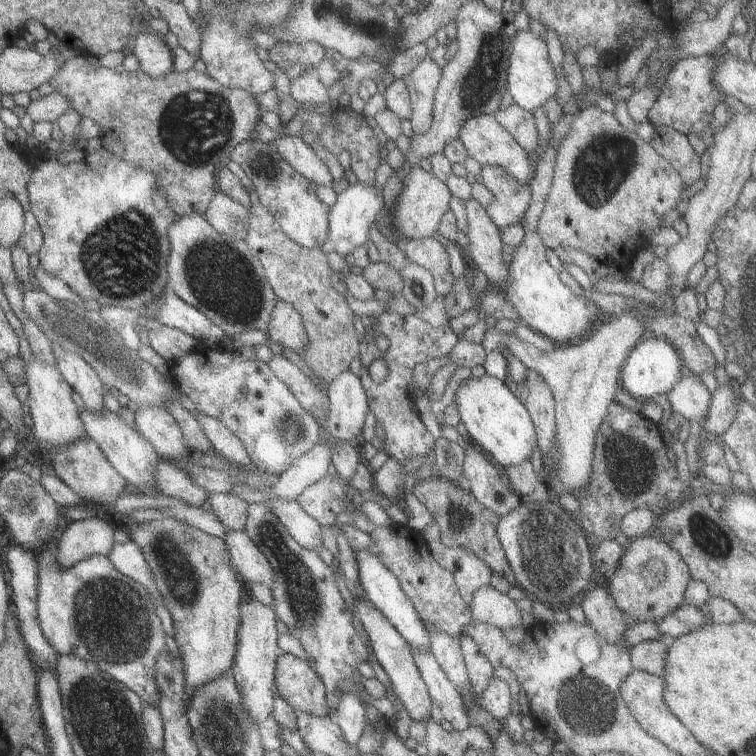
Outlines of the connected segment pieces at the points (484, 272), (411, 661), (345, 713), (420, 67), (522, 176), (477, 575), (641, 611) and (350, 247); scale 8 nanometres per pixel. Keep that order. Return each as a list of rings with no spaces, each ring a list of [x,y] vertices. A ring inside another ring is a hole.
[[[473,198],[465,202],[465,238],[467,246],[463,258],[469,268],[475,268],[479,276],[485,276],[493,288],[501,292],[507,280],[507,266],[501,260],[499,226],[489,220],[485,208]]]
[[[367,600],[363,602],[355,602],[355,614],[363,626],[363,630],[367,632],[369,636],[369,646],[371,646],[371,652],[373,656],[377,658],[379,666],[383,668],[383,672],[387,674],[389,678],[389,684],[391,684],[391,690],[393,694],[397,696],[397,702],[403,706],[403,710],[407,712],[407,716],[415,722],[421,722],[421,724],[427,724],[429,722],[429,712],[431,712],[431,698],[429,698],[429,692],[419,676],[419,670],[415,666],[415,658],[413,658],[413,650],[409,648],[409,644],[401,638],[401,634],[397,630],[393,630],[393,626],[383,618],[381,612],[377,612]]]
[[[341,692],[337,706],[331,710],[329,716],[341,728],[347,744],[355,746],[359,742],[363,728],[367,726],[365,704],[359,700],[359,696],[351,692]]]
[[[425,56],[411,72],[405,72],[405,76],[401,78],[409,92],[409,104],[411,104],[409,122],[413,134],[423,134],[431,126],[433,98],[439,78],[441,78],[441,68],[429,56]]]
[[[481,114],[481,116],[475,116],[475,118],[469,118],[467,122],[463,122],[461,130],[459,130],[459,136],[457,136],[465,150],[467,150],[467,156],[473,158],[475,162],[483,166],[499,166],[501,170],[505,170],[513,180],[517,180],[521,186],[527,186],[531,180],[533,180],[533,156],[527,154],[527,150],[523,150],[519,146],[519,142],[515,142],[515,138],[503,128],[499,126],[499,122],[495,120],[493,114]]]
[[[451,548],[451,550],[447,550],[447,554],[443,556],[441,562],[451,568],[457,592],[467,606],[471,604],[471,598],[479,588],[489,586],[491,570],[477,556],[469,554],[467,550]]]
[[[645,534],[643,538],[635,538],[629,542],[629,548],[621,556],[615,572],[607,580],[607,590],[617,606],[617,610],[625,612],[631,620],[637,622],[659,622],[673,610],[683,604],[683,592],[691,580],[689,568],[683,558],[669,548],[663,540],[651,538]]]
[[[349,184],[347,190],[337,194],[335,204],[327,212],[327,238],[319,246],[325,254],[339,254],[345,258],[351,254],[359,244],[369,242],[369,228],[383,210],[383,196],[375,192],[375,186],[365,186],[365,184]]]

